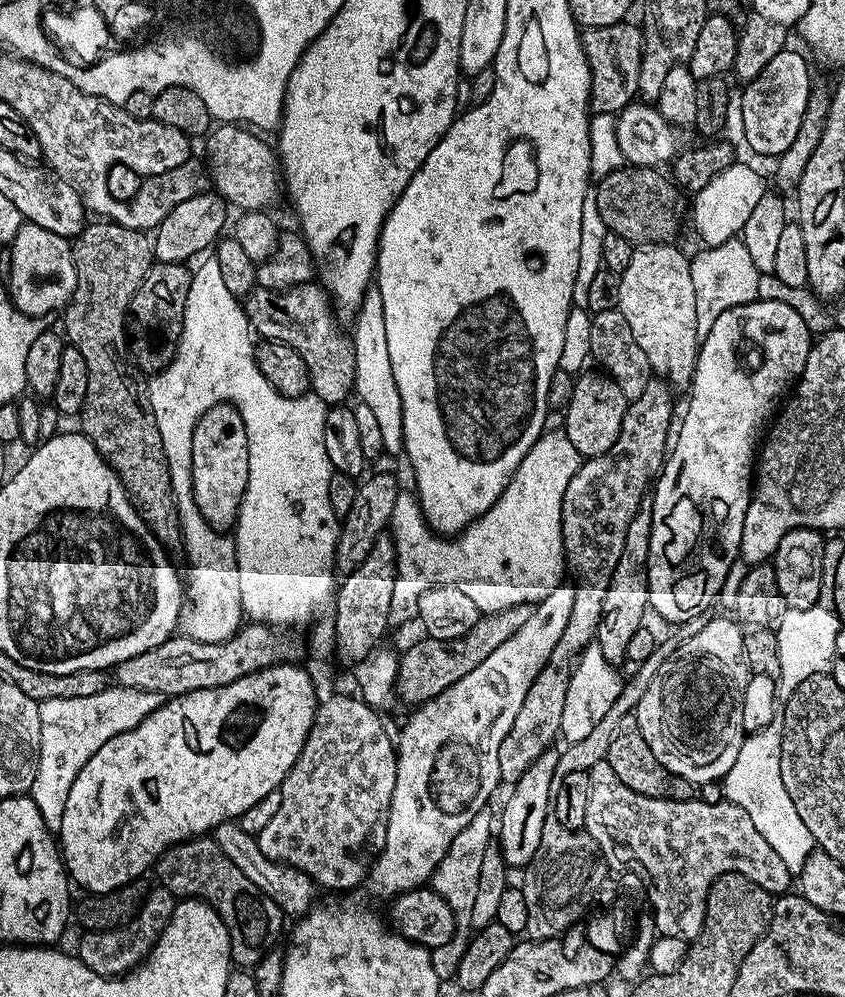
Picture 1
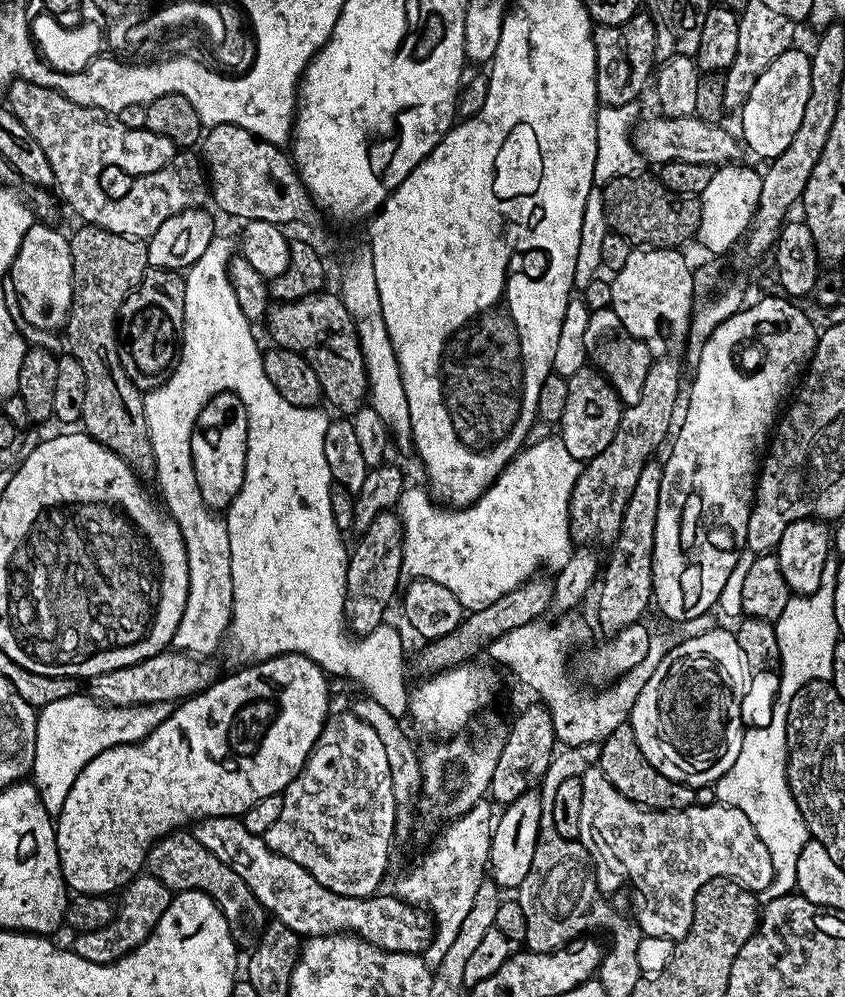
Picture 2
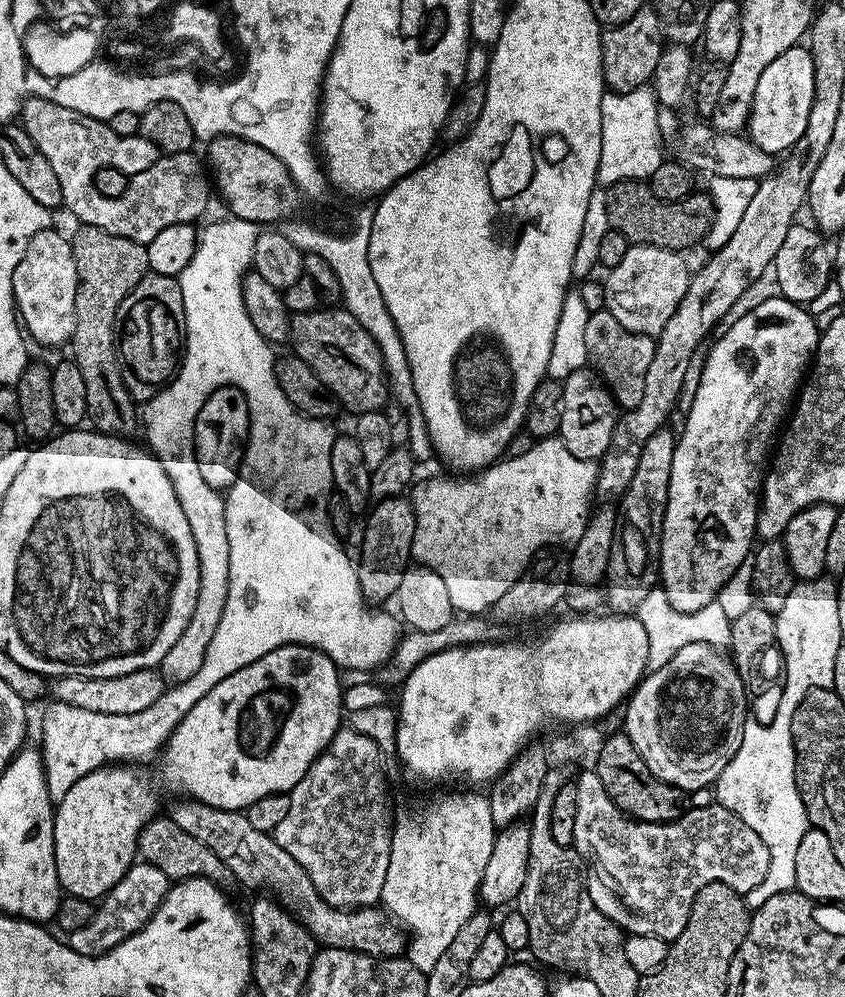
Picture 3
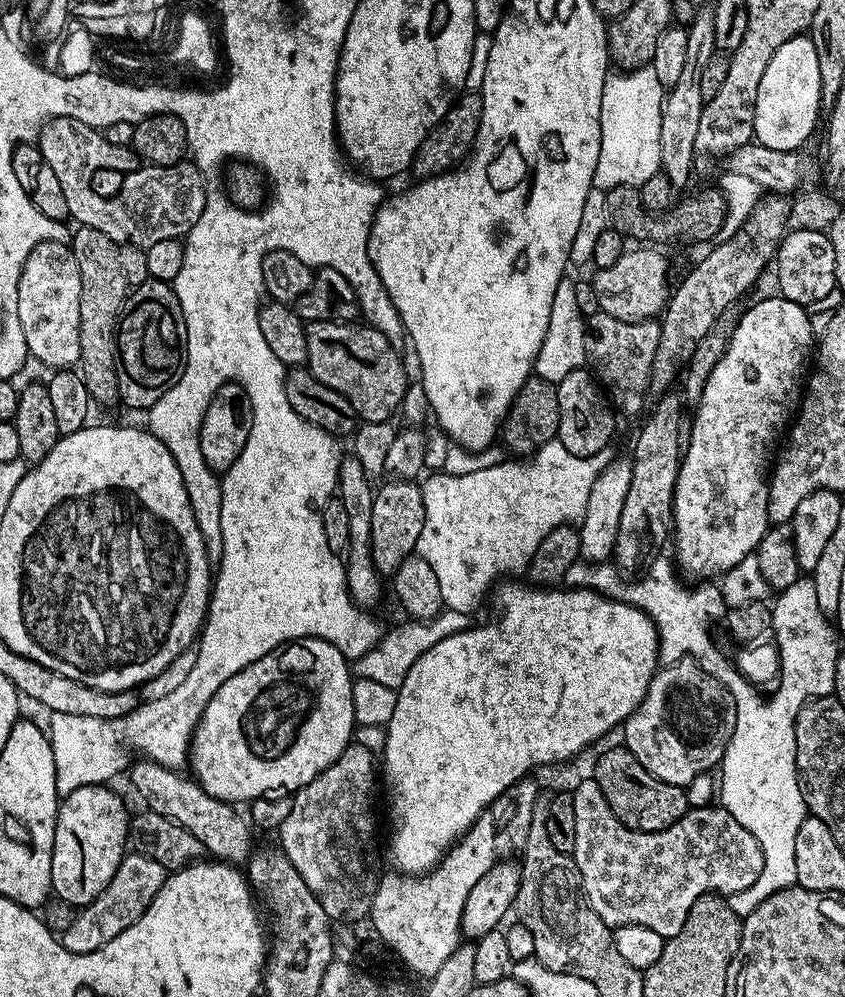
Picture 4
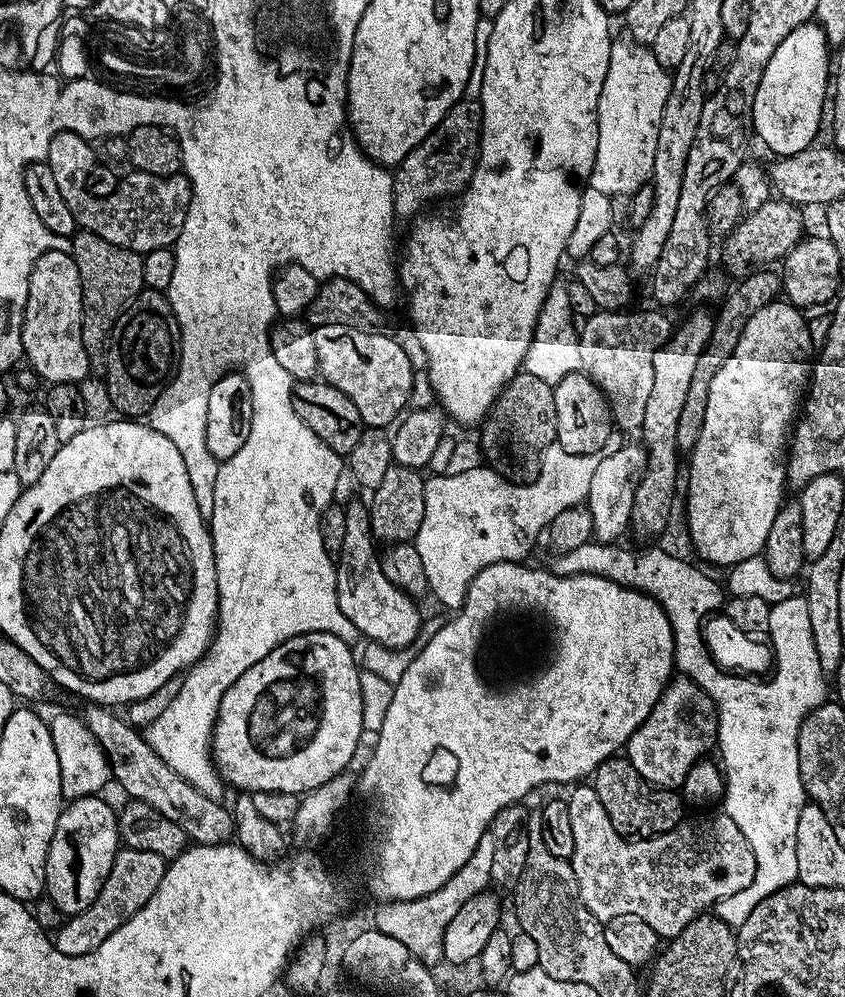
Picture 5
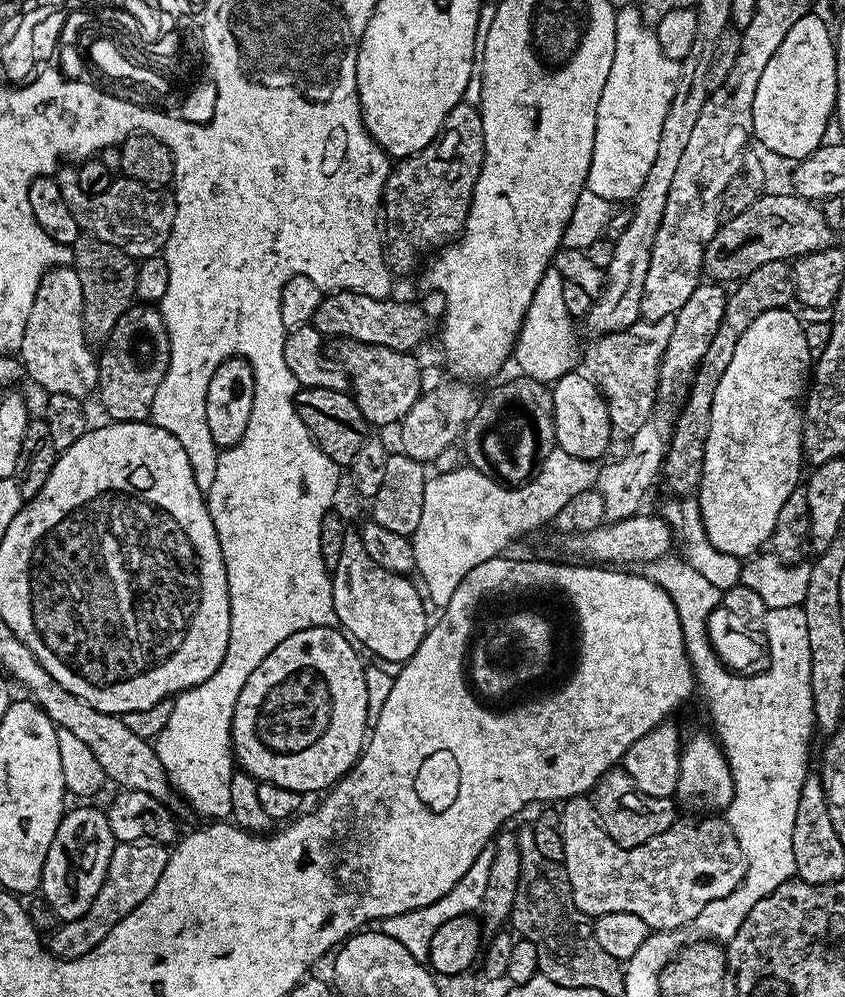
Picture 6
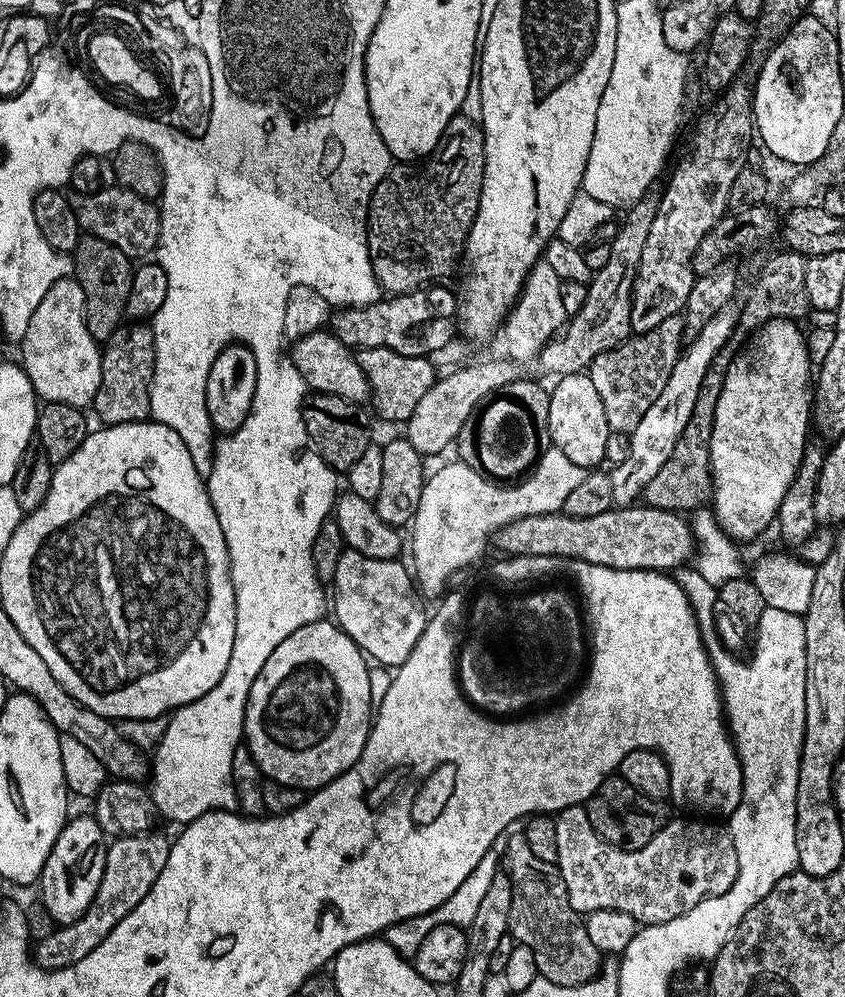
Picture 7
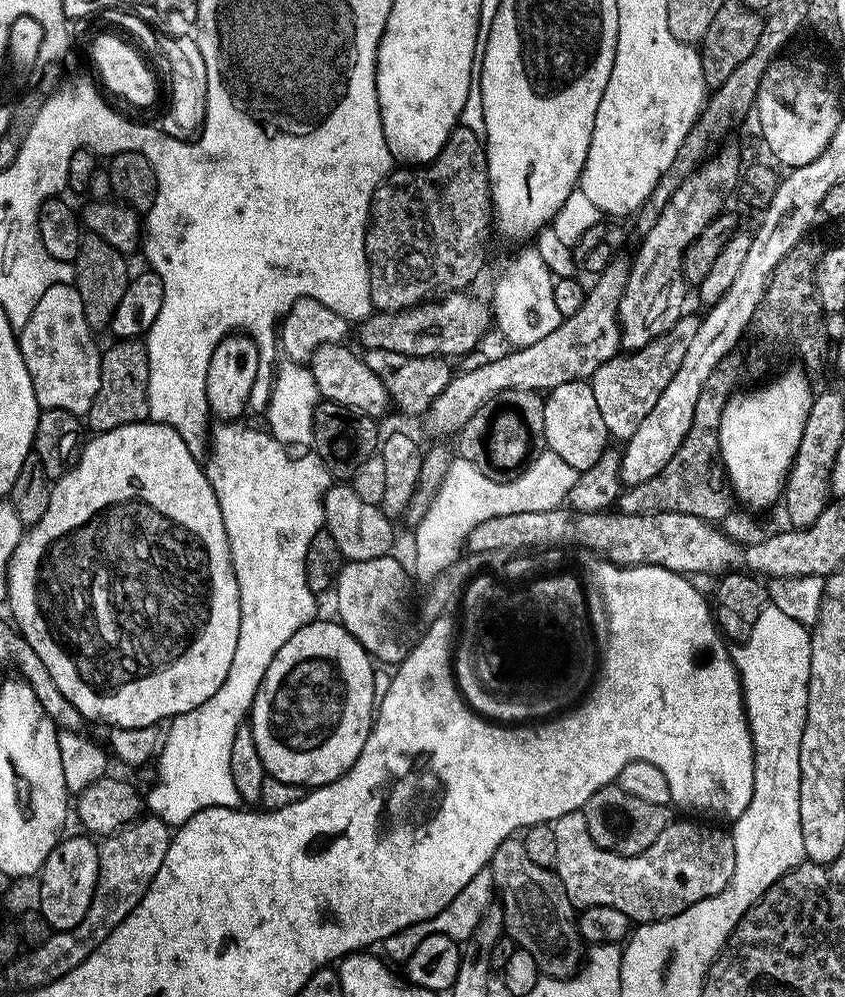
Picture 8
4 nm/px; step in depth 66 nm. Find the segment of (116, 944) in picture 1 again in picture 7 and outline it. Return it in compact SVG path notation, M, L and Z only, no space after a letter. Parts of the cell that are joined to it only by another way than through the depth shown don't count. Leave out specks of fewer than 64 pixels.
M160 830L151 832L139 832L137 836L121 835L120 840L111 841L108 844L108 853L106 854L106 866L102 874L102 882L98 882L98 894L94 894L94 902L73 924L58 926L51 934L50 938L42 938L35 941L34 960L42 968L49 970L53 968L65 968L74 962L82 962L94 946L150 894L154 886L154 881L158 879L158 874L162 874L162 866L166 866L168 857L169 837L164 837Z

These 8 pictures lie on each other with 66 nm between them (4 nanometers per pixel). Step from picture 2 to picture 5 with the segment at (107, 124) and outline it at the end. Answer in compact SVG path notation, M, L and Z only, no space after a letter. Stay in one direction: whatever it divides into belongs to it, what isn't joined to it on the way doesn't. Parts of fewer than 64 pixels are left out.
M59 132L50 142L45 160L77 227L140 255L173 247L192 201L192 184L187 176L182 172L162 176L132 170L117 181L113 194L98 198L85 188L90 170L98 163L97 149L95 152L92 148L95 147L83 136Z

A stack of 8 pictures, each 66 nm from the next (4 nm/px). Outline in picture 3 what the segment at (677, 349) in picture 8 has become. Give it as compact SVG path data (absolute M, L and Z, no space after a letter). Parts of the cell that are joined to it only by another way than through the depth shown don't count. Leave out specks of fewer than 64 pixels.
M607 310L591 313L586 322L586 350L588 364L608 387L617 405L627 410L642 402L642 390L646 390L646 370L654 359L656 341L634 330L626 330L614 314Z

